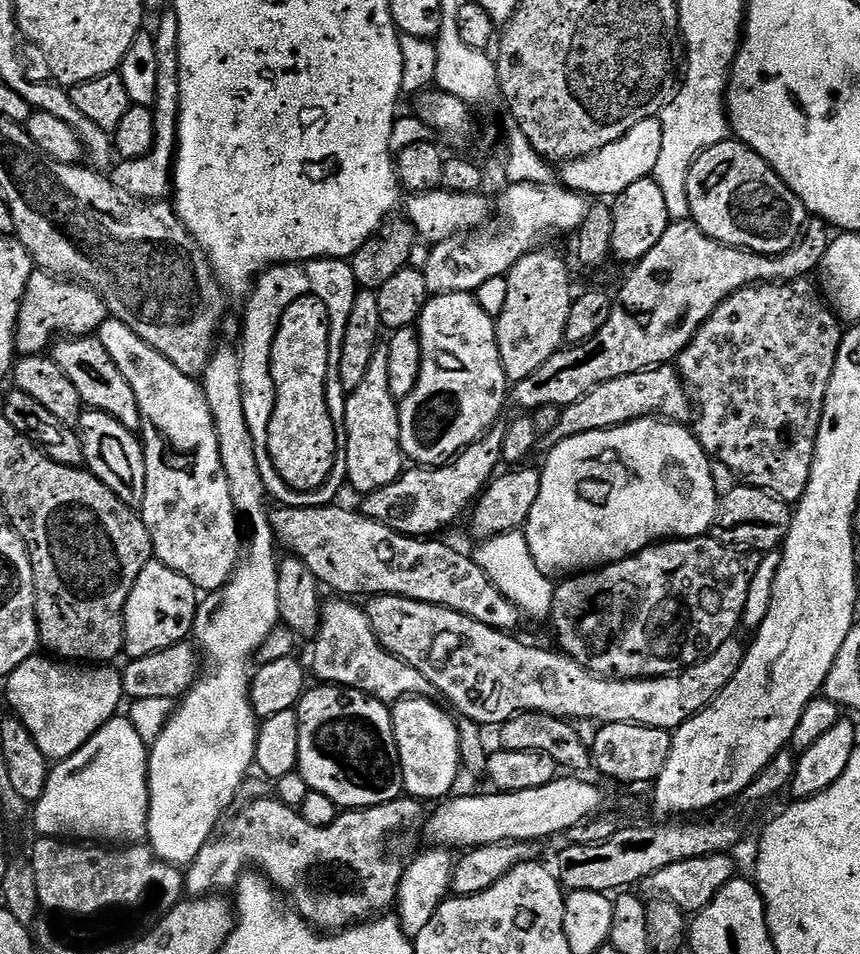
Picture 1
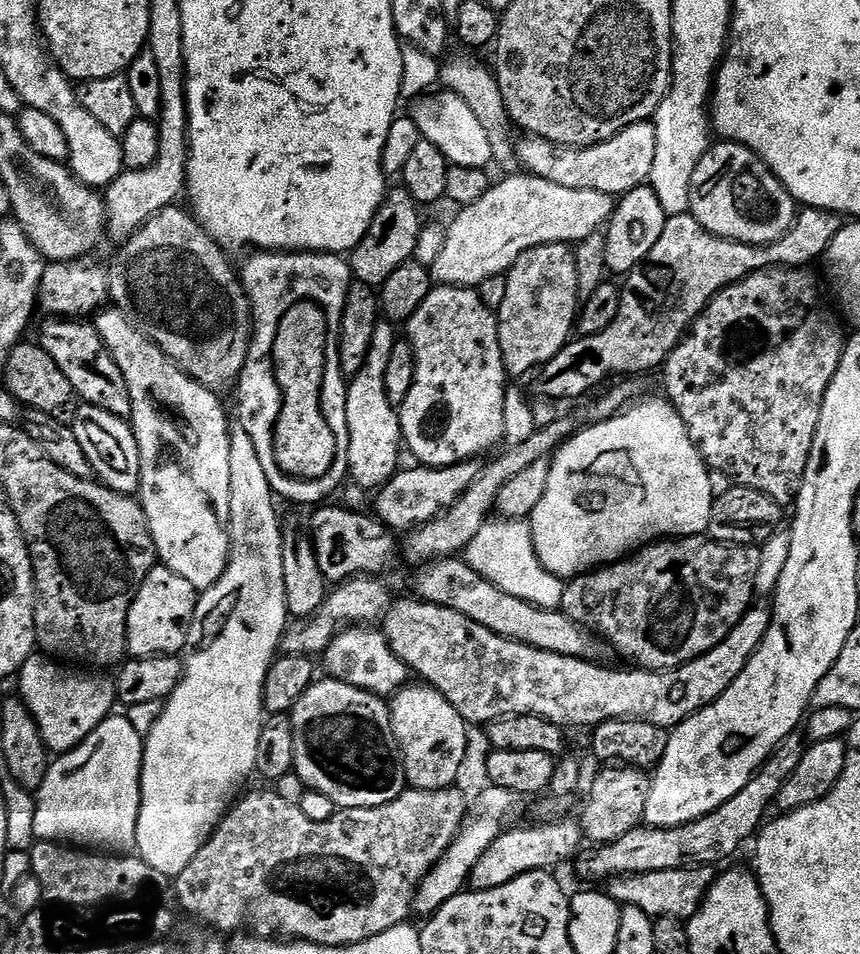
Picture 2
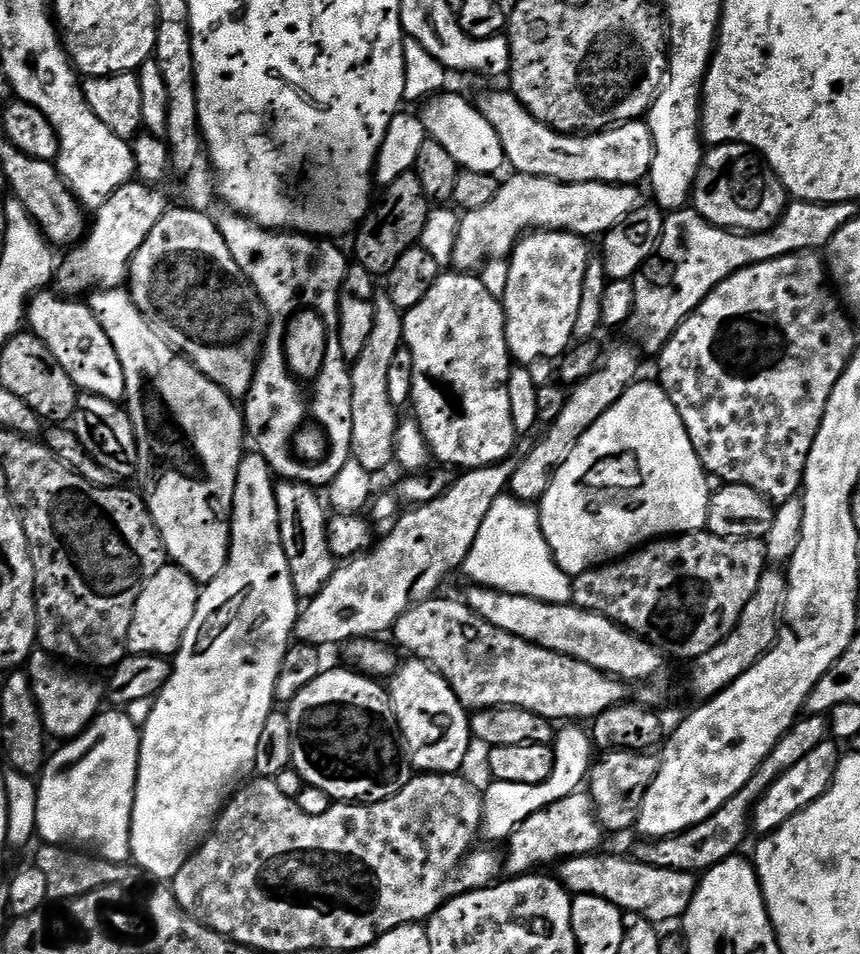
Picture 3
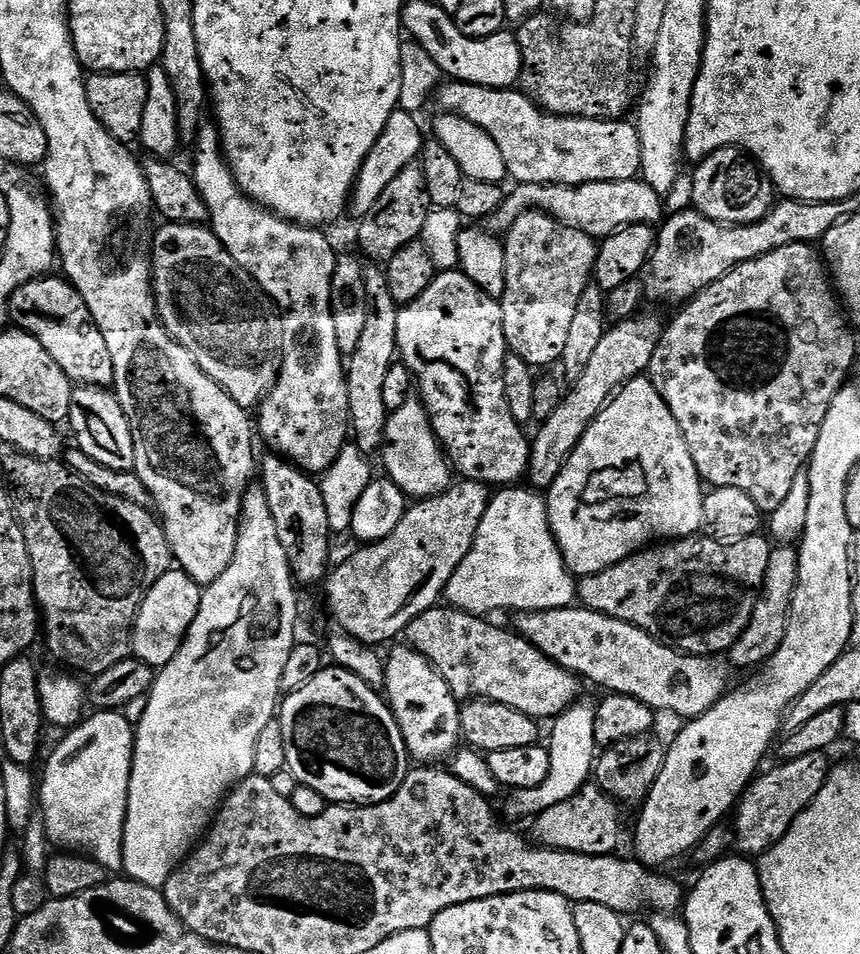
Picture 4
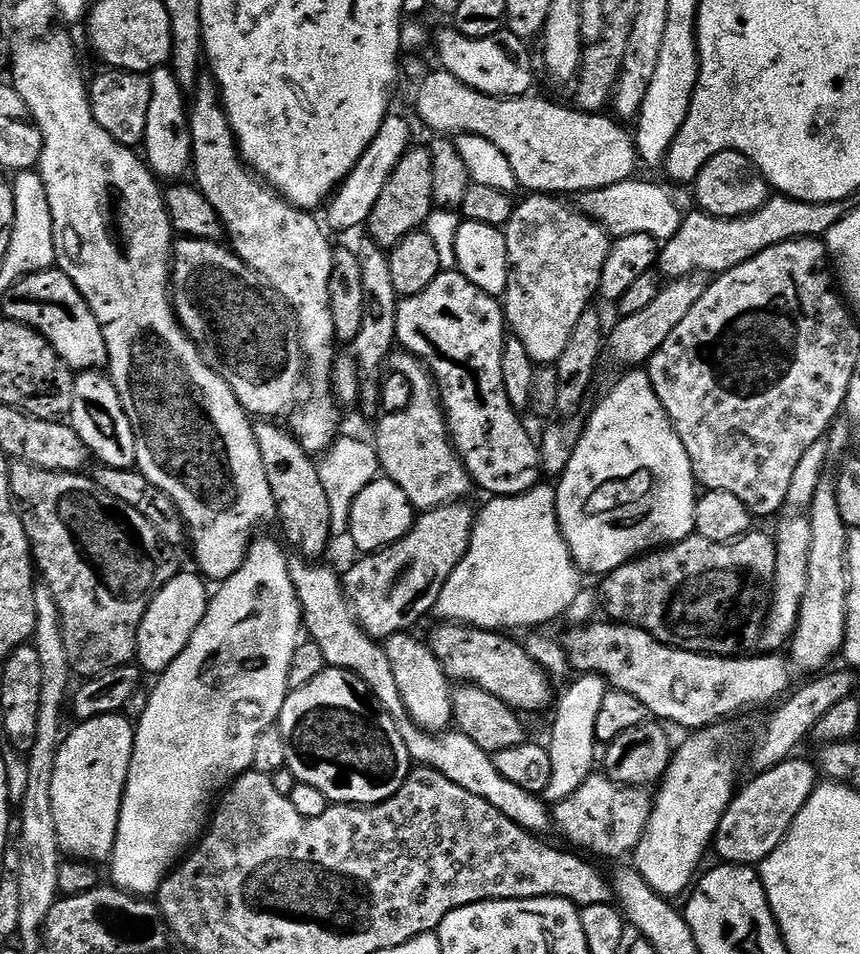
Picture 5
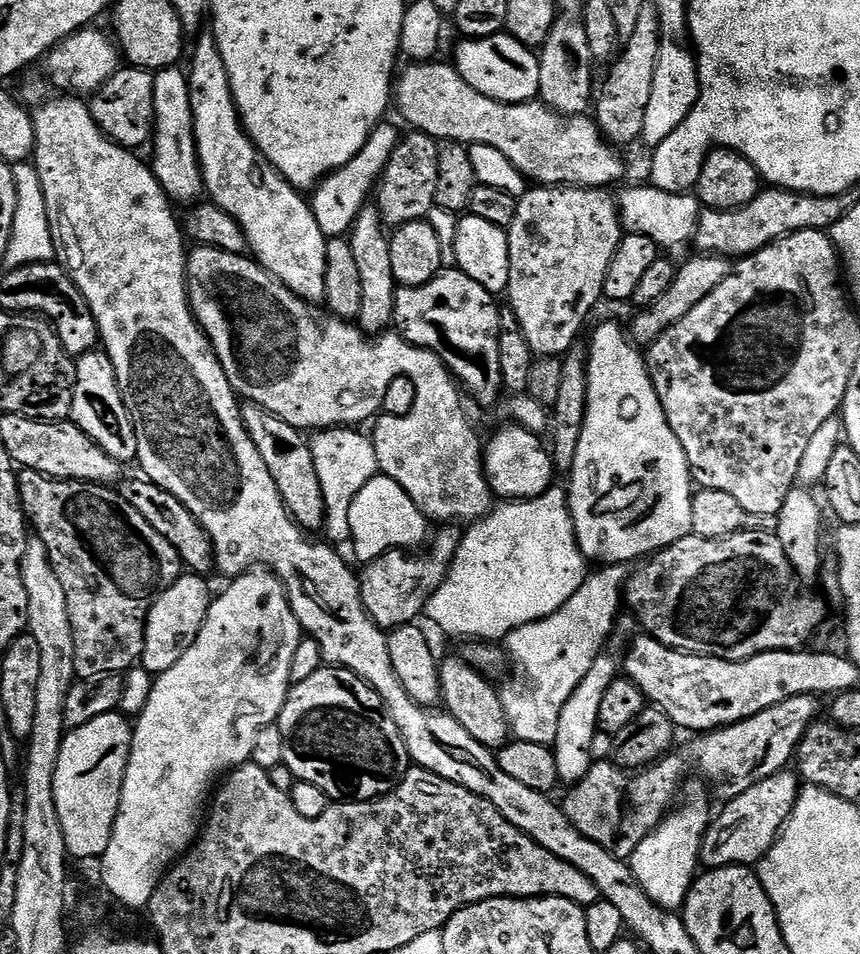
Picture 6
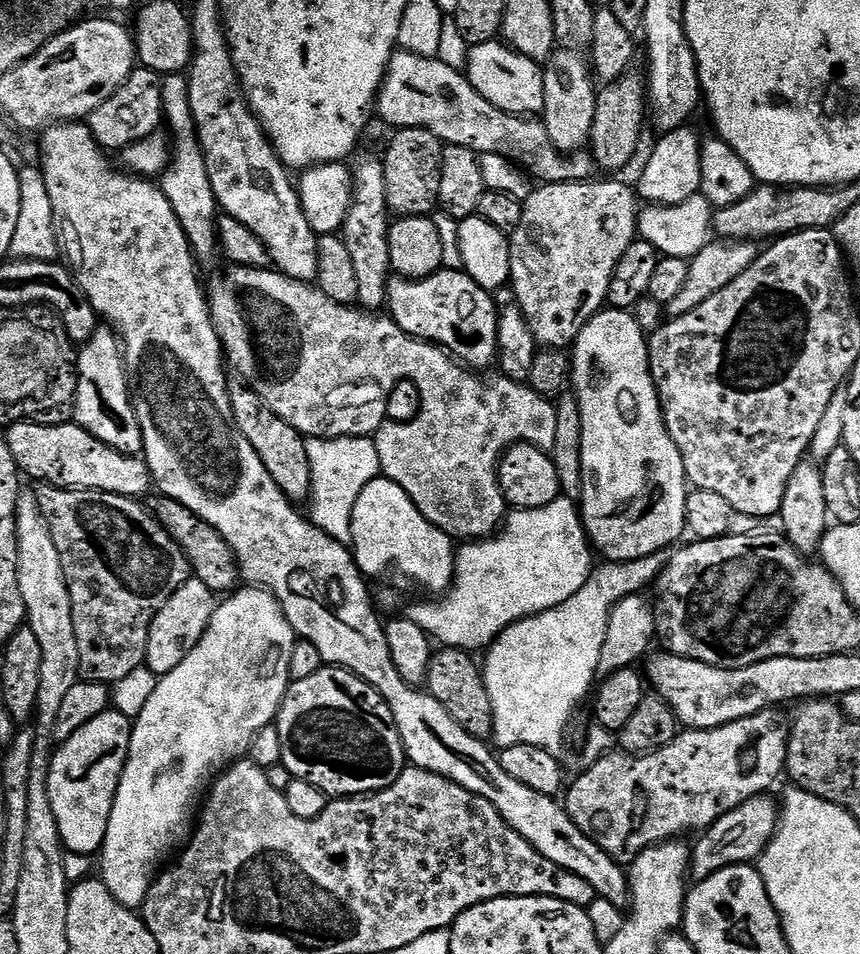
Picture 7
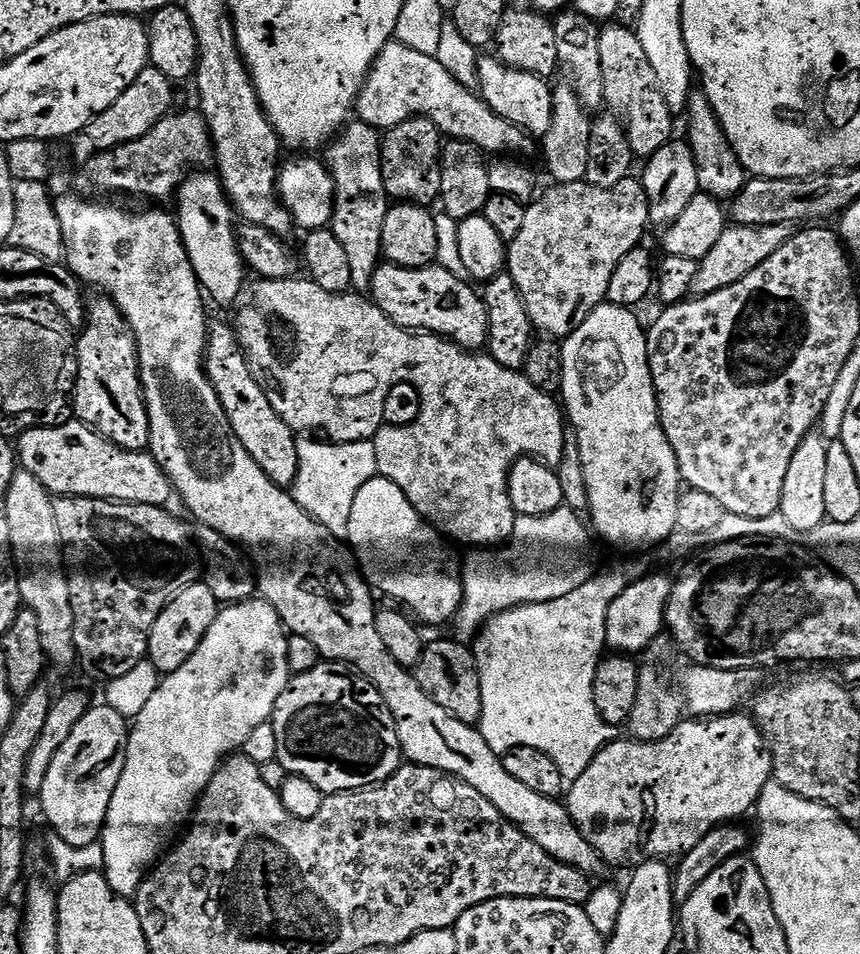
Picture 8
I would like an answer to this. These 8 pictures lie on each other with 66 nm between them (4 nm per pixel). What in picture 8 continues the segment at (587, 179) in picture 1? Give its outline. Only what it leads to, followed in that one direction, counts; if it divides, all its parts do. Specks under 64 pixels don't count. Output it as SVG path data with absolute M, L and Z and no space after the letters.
M389 42L372 63L372 69L368 71L368 77L365 78L360 95L356 98L354 112L359 123L369 124L377 130L387 130L415 116L424 116L430 122L434 122L434 126L438 126L445 137L470 142L485 154L520 154L516 152L530 151L534 144L533 137L518 126L506 122L506 118L494 114L492 107L485 104L473 89L472 93L452 77L451 70L442 61L443 59L430 54L418 54L418 50L410 50L410 46Z

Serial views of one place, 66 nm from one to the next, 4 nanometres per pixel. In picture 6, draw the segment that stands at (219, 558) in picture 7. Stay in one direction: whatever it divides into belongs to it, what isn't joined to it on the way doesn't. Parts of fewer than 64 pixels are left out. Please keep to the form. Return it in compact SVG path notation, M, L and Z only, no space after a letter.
M147 478L139 479L125 479L118 488L120 497L130 502L130 506L134 506L134 510L138 510L138 514L142 514L142 518L146 518L146 522L150 522L150 526L154 526L154 530L162 534L162 538L175 546L180 555L180 563L185 569L196 574L208 574L208 571L211 573L216 566L216 555L208 531L200 525L198 518L194 518L194 514L190 514L190 510L186 510L186 506L182 506L182 502L178 502L178 498L174 498L174 494L162 490Z

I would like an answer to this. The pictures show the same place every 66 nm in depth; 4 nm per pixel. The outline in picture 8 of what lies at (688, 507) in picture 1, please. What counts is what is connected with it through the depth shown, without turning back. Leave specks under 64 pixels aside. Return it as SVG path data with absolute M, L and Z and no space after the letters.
M605 302L589 314L582 326L567 336L562 344L564 369L560 392L567 423L578 438L582 454L586 491L590 493L590 524L595 535L620 548L648 550L648 547L651 549L663 544L677 531L682 481L674 450L660 425L656 391L648 365L648 337L645 325L640 325L636 314Z

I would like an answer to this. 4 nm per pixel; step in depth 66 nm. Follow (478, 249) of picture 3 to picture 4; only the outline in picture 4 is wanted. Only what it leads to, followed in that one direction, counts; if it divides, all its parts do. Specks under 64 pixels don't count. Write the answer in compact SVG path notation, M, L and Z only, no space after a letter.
M643 179L623 180L622 182L590 182L589 184L516 184L505 195L502 206L492 217L491 223L496 223L500 230L506 230L523 212L539 210L553 216L559 224L565 224L571 228L581 228L587 236L603 238L613 236L620 228L631 224L659 225L665 219L665 201L654 189L645 184Z

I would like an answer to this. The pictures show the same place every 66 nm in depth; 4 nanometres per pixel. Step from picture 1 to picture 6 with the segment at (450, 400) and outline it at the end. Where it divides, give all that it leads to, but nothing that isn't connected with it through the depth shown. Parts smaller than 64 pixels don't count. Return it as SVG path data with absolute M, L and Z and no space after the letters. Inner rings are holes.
M444 270L417 288L397 287L394 328L415 348L431 350L471 399L473 396L480 404L492 404L502 393L498 366L501 305L496 300L464 272ZM508 422L505 428L500 428L492 437L487 437L483 445L484 476L492 488L493 497L504 502L513 500L529 500L538 498L545 490L553 487L554 469L552 457L539 435L515 422Z

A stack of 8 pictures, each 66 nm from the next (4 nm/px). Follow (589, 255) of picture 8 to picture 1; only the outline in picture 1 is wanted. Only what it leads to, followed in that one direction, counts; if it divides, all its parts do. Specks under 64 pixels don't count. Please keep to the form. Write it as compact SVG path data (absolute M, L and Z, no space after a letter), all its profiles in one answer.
M540 251L528 252L510 269L506 306L502 306L502 314L495 317L502 370L512 382L530 378L542 362L561 351L566 344L566 318L570 318L570 306L574 299L572 276L562 257Z

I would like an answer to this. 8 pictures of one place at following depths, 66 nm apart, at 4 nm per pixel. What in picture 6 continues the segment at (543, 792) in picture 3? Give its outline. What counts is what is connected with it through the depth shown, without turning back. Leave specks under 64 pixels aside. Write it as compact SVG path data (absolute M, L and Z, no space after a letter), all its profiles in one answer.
M601 654L586 670L586 678L578 682L578 690L570 694L570 702L562 706L562 718L558 718L558 734L554 751L558 762L558 774L561 781L568 786L579 784L581 778L592 769L594 757L592 757L592 743L598 737L598 705L602 703L602 697L606 694L606 686L618 678L618 660L608 654Z

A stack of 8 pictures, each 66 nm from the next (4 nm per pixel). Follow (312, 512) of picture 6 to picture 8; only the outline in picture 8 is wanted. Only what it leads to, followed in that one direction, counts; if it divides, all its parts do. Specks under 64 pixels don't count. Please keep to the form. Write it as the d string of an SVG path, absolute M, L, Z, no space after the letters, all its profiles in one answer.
M213 323L208 329L208 349L204 351L204 370L208 380L214 386L214 394L218 394L218 402L222 402L222 410L226 410L226 418L230 418L230 426L234 434L246 446L250 458L262 466L262 470L279 488L291 489L298 474L298 439L286 422L274 410L270 398L258 386L254 374L250 374L250 366L240 348L240 340L236 337L235 327L231 323Z

